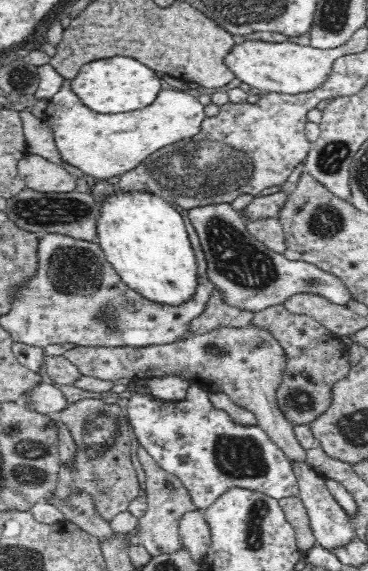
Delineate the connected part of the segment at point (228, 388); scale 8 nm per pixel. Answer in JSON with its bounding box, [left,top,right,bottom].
[64,323,306,461]

